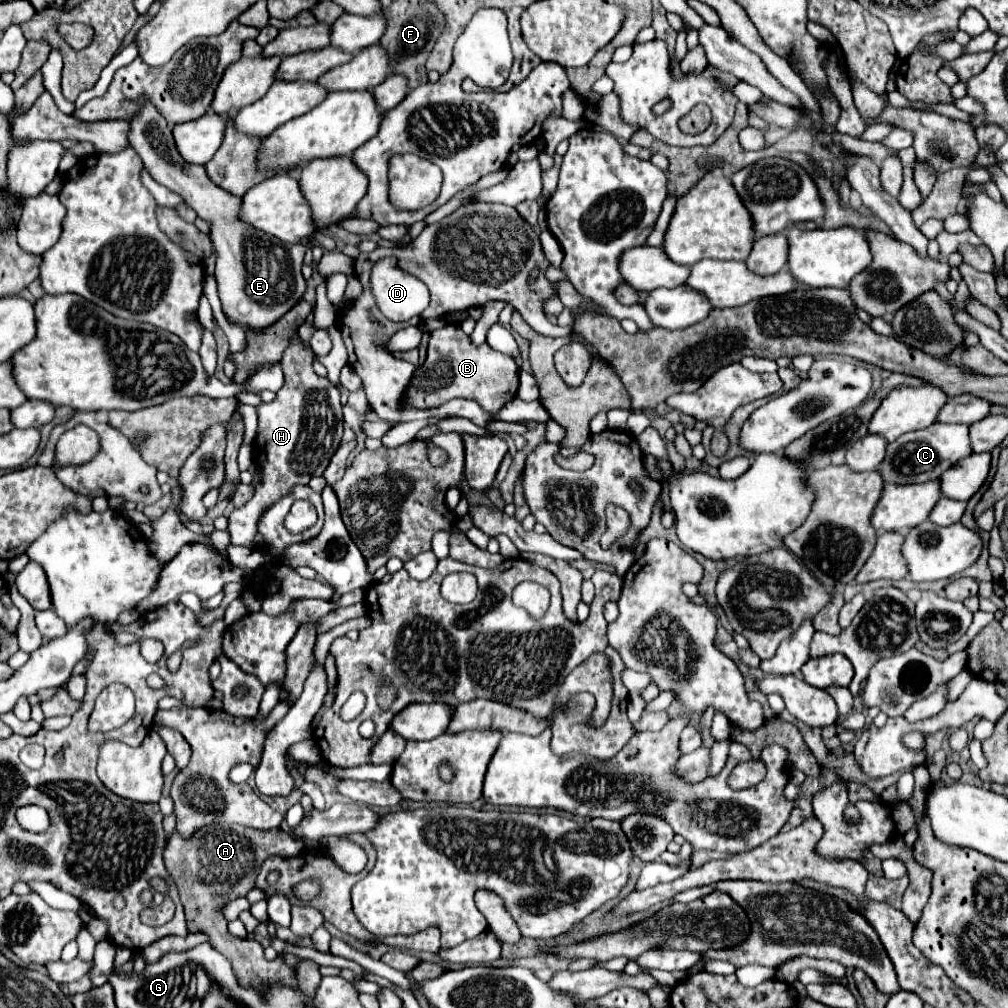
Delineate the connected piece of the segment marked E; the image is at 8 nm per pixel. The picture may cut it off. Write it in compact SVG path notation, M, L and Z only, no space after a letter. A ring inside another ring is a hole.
M147 103L141 113L131 119L129 125L129 143L139 153L151 177L169 191L177 193L191 209L195 209L201 219L207 219L207 223L211 223L209 237L217 255L215 279L219 285L223 313L229 323L251 329L265 329L275 323L305 295L307 283L301 275L305 247L301 243L283 243L273 235L251 227L249 223L241 223L239 197L215 185L203 165L189 165L183 161L175 147L171 127L151 103Z

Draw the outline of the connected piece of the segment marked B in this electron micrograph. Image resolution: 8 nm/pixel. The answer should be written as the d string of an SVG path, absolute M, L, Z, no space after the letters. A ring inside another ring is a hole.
M447 323L431 333L427 361L411 379L407 403L417 409L431 409L447 403L453 397L465 397L477 401L485 411L495 413L515 397L517 385L519 367L511 355L491 349L487 343L473 345L471 337L465 335L457 323Z

